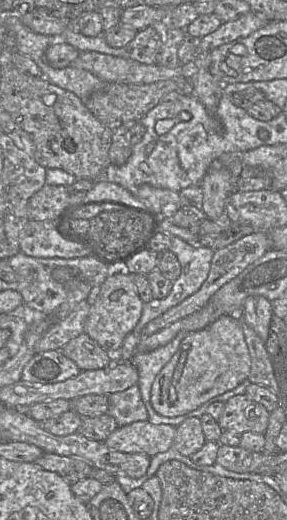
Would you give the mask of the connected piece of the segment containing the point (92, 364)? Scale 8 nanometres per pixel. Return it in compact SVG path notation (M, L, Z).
M85 332L71 339L59 351L74 361L81 371L102 369L115 361L114 355L102 349Z

